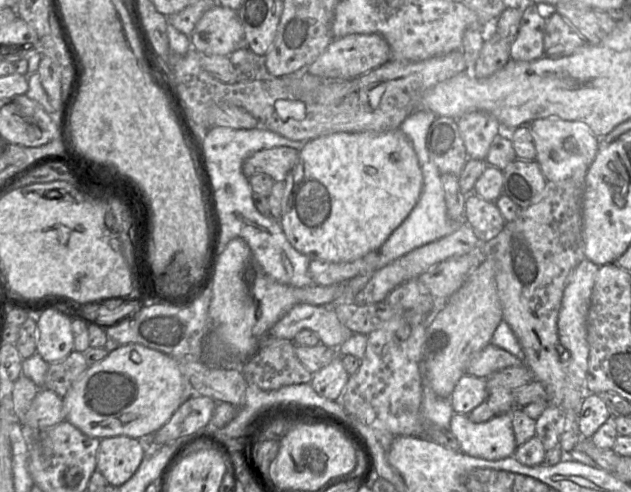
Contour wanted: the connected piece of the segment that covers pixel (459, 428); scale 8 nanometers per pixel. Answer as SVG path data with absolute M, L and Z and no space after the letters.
M454 413L449 431L458 440L461 452L472 457L501 460L516 451L510 413L495 415L480 423L472 422L467 414Z

